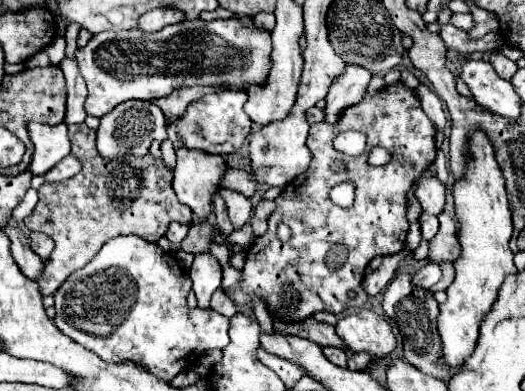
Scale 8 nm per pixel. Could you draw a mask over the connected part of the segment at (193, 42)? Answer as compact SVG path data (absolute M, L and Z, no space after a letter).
M215 19L215 21L181 21L175 25L169 25L157 33L145 35L139 29L131 31L103 31L91 37L91 41L77 49L75 57L79 63L79 71L87 83L89 95L87 95L87 115L103 117L113 107L117 107L123 101L129 99L141 99L151 101L165 97L173 93L175 89L189 87L189 85L233 85L233 87L251 87L261 85L267 79L267 73L271 69L271 35L269 31L257 29L257 27L243 27L239 19Z

